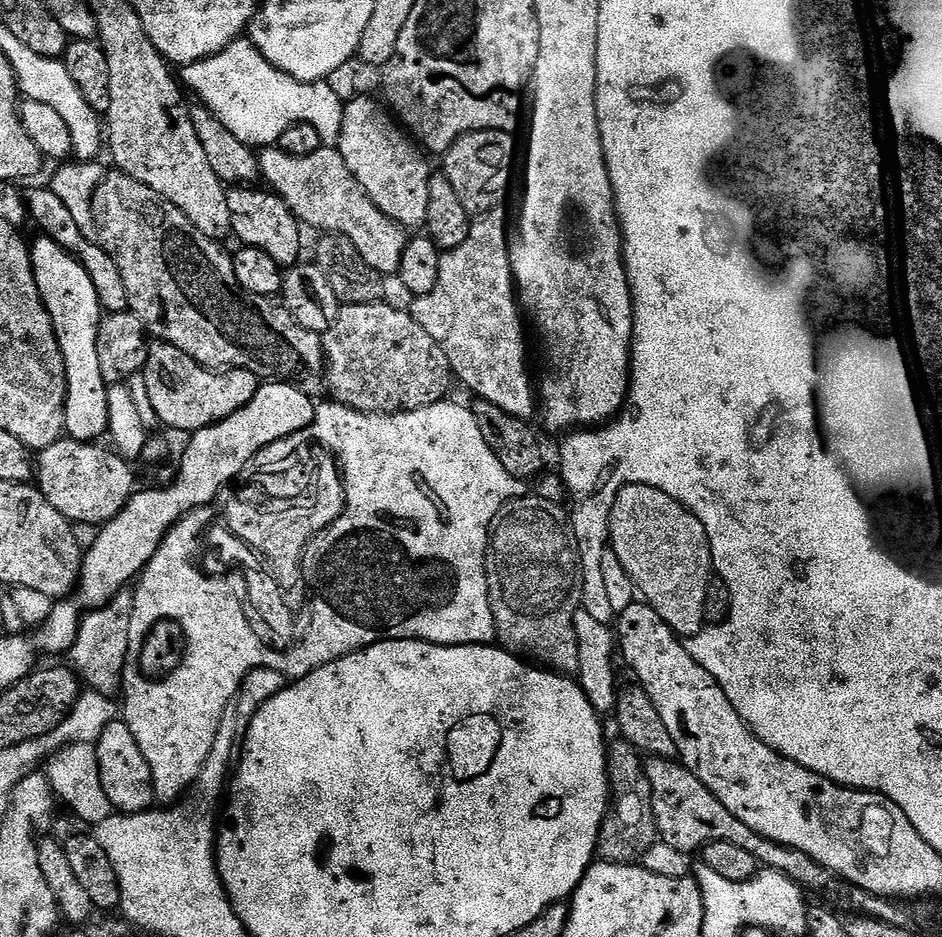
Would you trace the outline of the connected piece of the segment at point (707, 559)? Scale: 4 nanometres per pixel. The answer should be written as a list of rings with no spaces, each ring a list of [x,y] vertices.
[[[645,484],[626,486],[614,498],[608,518],[608,543],[620,568],[632,579],[643,599],[660,616],[667,628],[680,638],[691,638],[705,627],[704,607],[708,604],[708,579],[713,579],[712,555],[702,522],[662,490]]]

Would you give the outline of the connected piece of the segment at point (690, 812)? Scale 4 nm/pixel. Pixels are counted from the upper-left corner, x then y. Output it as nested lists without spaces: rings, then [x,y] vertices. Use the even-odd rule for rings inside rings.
[[[652,758],[646,764],[648,788],[652,791],[652,817],[656,823],[656,835],[666,846],[674,846],[689,854],[703,850],[707,844],[733,844],[755,858],[757,865],[788,876],[805,889],[820,888],[824,884],[826,870],[811,860],[805,852],[796,852],[750,830],[722,802],[718,802],[708,787],[690,769],[672,758]]]

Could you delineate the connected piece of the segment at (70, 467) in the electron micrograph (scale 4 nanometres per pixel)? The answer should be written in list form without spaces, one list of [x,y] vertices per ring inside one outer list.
[[[61,438],[39,451],[36,484],[40,493],[69,523],[100,526],[113,520],[136,490],[131,468],[129,461],[102,444]]]

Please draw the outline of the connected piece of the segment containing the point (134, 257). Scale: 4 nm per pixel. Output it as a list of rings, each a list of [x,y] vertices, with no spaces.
[[[119,170],[106,175],[98,185],[92,210],[99,229],[98,243],[114,258],[120,271],[118,280],[124,283],[127,307],[157,341],[173,344],[213,370],[250,370],[264,382],[292,382],[304,372],[305,389],[325,387],[326,361],[321,337],[303,328],[279,299],[247,292],[234,274],[233,257],[194,227],[182,210],[163,200],[150,186]]]

